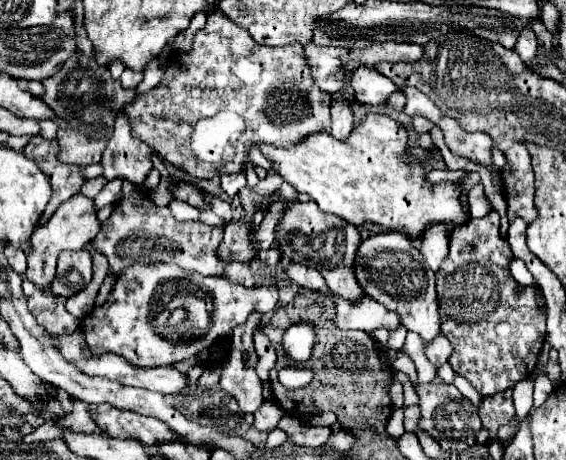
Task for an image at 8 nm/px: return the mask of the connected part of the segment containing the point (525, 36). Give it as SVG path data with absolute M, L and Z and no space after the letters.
M523 30L517 38L517 46L513 48L523 62L533 62L533 58L537 56L539 50L539 42L537 42L537 34L533 34L533 30Z

